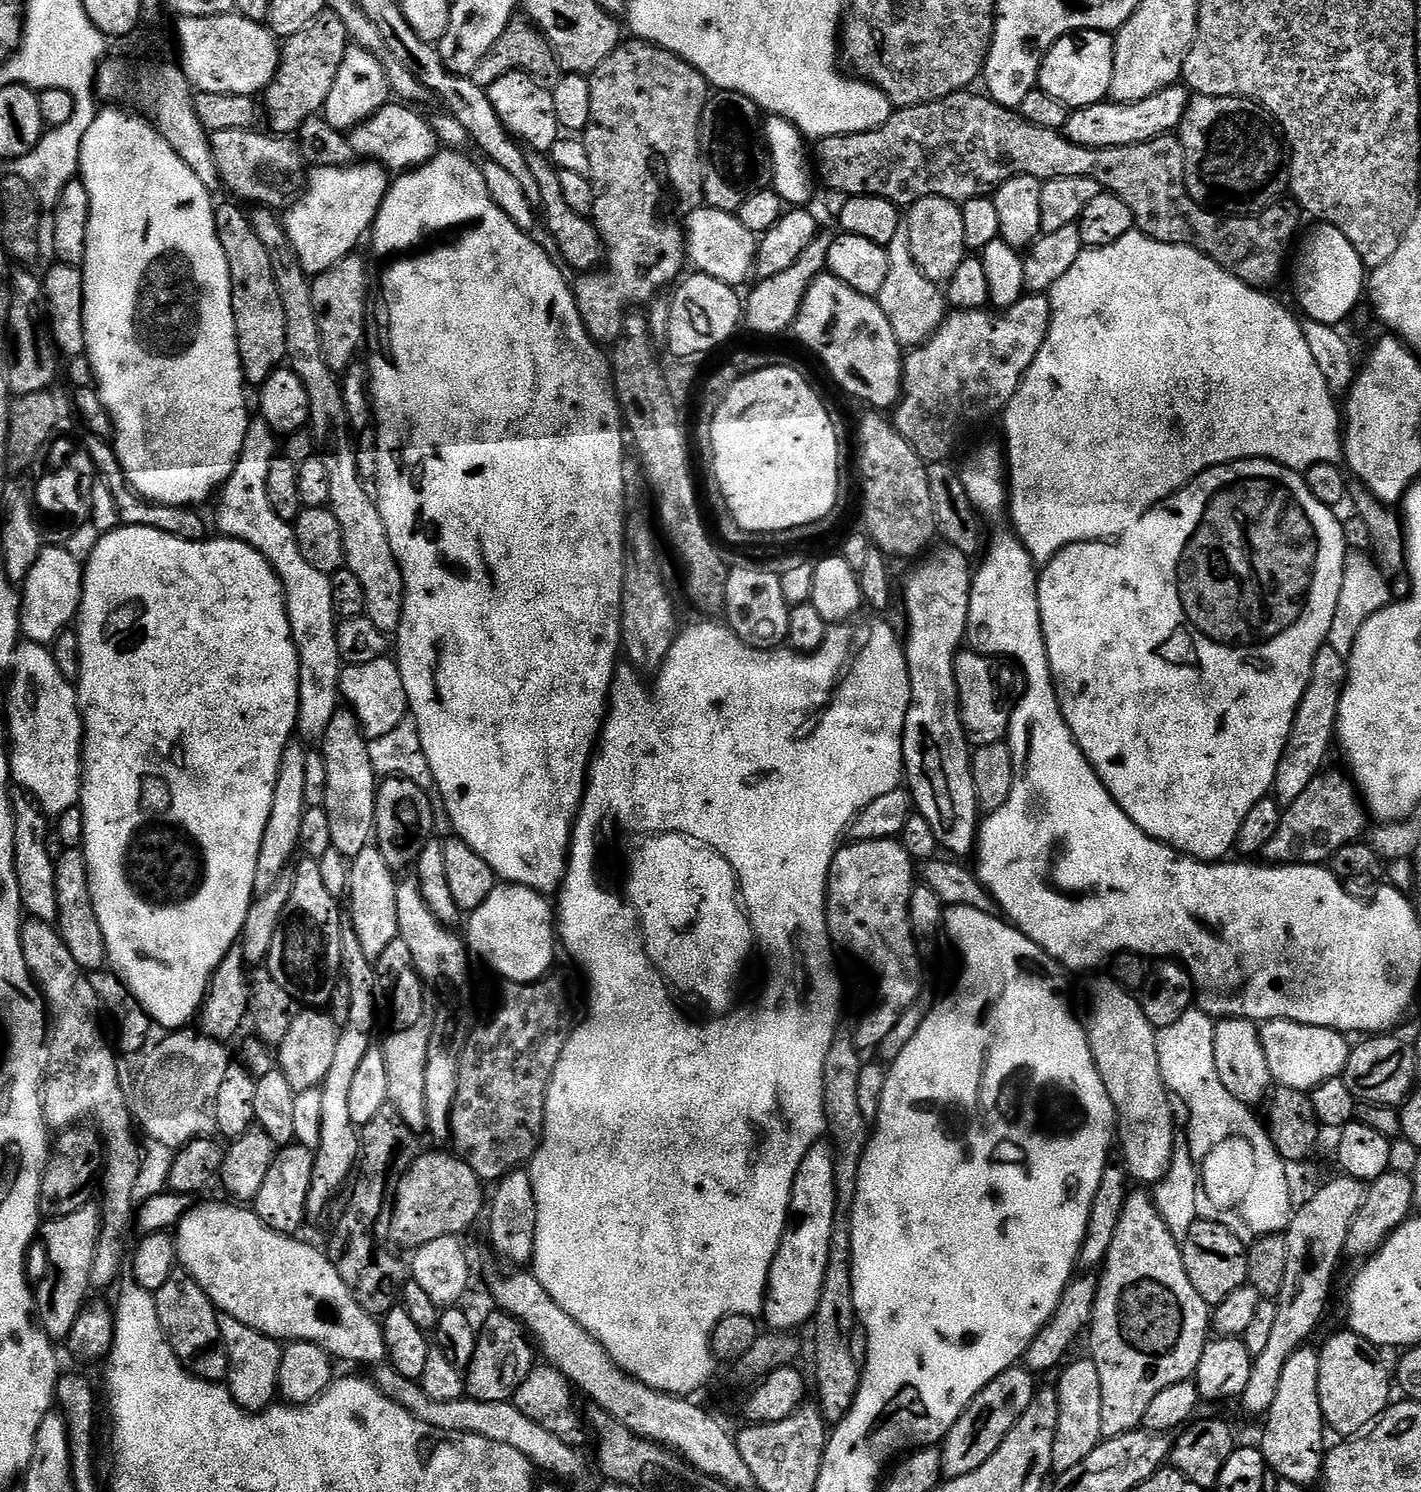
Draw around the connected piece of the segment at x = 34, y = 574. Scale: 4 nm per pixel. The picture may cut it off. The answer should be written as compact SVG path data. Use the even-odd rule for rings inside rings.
M41 547L34 570L24 579L20 605L20 630L25 641L51 645L68 624L77 619L84 593L84 570L81 561L69 554L67 547Z

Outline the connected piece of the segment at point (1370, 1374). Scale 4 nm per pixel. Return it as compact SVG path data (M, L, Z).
M1343 1331L1334 1333L1319 1349L1318 1402L1331 1431L1333 1428L1340 1438L1355 1438L1383 1416L1393 1399L1394 1384L1380 1361L1377 1345L1354 1331Z

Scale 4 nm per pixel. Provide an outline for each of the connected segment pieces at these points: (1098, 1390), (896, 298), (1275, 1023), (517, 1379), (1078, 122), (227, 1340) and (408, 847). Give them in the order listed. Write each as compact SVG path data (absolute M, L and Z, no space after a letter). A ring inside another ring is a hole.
M1091 1358L1074 1360L1059 1373L1060 1381L1054 1384L1058 1394L1058 1430L1054 1434L1052 1472L1056 1474L1074 1470L1090 1450L1102 1443L1102 1382L1098 1382L1098 1366Z
M901 230L894 234L894 242L890 242L887 249L886 282L882 282L878 303L882 314L886 314L886 322L890 322L890 330L894 330L894 338L900 344L901 349L911 350L924 344L944 321L946 296L937 281L926 278L922 270L918 270L910 254L907 231Z
M1265 1020L1258 1031L1266 1066L1277 1085L1308 1094L1322 1082L1343 1077L1350 1051L1349 1037L1345 1033L1293 1020Z
M499 1310L479 1325L474 1346L474 1358L466 1369L467 1399L478 1402L509 1402L512 1395L526 1382L526 1374L537 1363L538 1356L534 1351L533 1341L518 1318ZM533 1352L533 1353L532 1353Z
M1187 87L1164 88L1158 94L1137 104L1113 104L1101 102L1075 109L1062 129L1068 141L1087 148L1130 146L1175 133L1188 109L1190 92Z
M225 1312L218 1315L218 1330L224 1348L228 1351L226 1389L236 1405L242 1411L253 1414L273 1407L278 1396L278 1370L282 1366L284 1353L281 1341L246 1326L246 1322L238 1322L238 1318Z
M404 777L381 779L376 789L376 831L375 843L380 849L382 858L393 872L403 873L403 868L410 869L417 863L423 848L433 839L432 827L436 824L436 816L432 813L431 795L413 781Z

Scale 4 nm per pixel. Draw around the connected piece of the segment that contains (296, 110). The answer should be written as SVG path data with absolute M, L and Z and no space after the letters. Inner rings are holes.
M324 11L314 23L287 37L280 48L280 65L276 76L268 83L263 93L262 108L268 111L267 127L277 136L291 137L300 131L307 119L323 113L326 98L338 78L338 66L350 47L348 31L342 26L338 14ZM272 127L272 128L271 128Z

